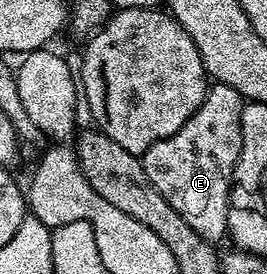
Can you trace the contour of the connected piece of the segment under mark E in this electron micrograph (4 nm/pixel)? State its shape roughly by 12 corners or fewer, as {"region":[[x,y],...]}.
{"region":[[213,83],[142,157],[202,238],[225,239],[245,103]]}

